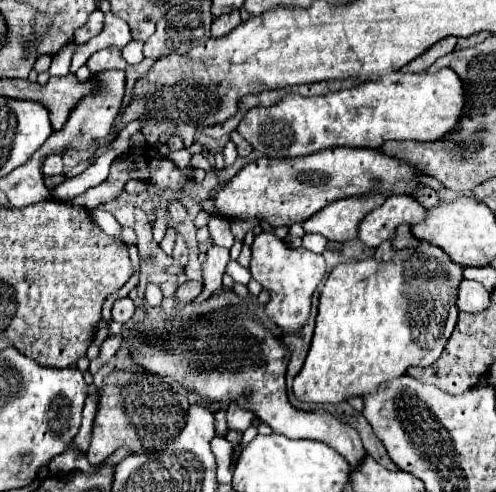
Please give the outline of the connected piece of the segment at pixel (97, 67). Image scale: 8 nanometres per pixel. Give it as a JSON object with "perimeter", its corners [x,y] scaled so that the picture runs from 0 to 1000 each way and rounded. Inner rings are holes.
{"perimeter":[[[216,98],[216,102],[200,102],[192,106],[179,122],[175,134],[183,142],[188,154],[216,146],[216,142],[252,142],[256,126],[244,118],[244,102],[240,98]]]}

